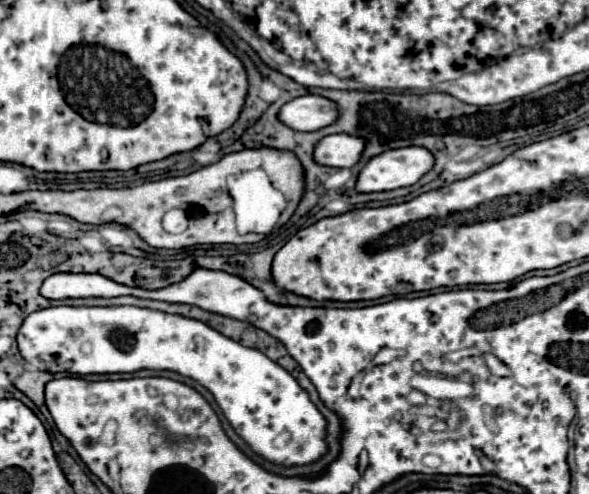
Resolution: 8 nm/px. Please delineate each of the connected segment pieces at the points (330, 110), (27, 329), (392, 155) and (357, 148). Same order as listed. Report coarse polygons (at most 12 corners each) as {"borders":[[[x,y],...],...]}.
{"borders":[[[318,95],[284,103],[278,119],[296,131],[336,121],[336,105]],[[48,307],[18,347],[50,373],[168,369],[256,455],[310,465],[328,421],[258,349],[140,307]],[[390,149],[356,179],[358,193],[414,185],[434,165],[428,149]],[[348,133],[328,135],[314,147],[314,161],[348,169],[364,141]]]}

